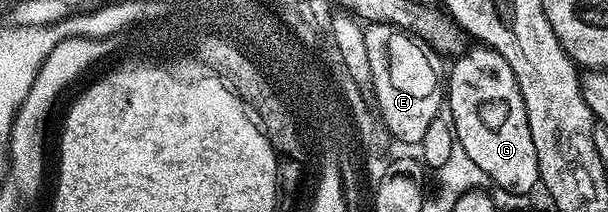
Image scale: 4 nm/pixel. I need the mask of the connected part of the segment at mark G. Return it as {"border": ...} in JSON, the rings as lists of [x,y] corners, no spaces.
{"border":[[[471,46],[462,56],[454,61],[451,77],[445,80],[445,104],[451,107],[451,124],[455,127],[455,136],[459,139],[458,147],[481,170],[485,170],[488,181],[492,185],[504,188],[507,192],[531,192],[540,183],[537,166],[537,150],[533,146],[533,134],[529,134],[529,118],[525,110],[525,102],[521,98],[521,90],[517,86],[517,78],[513,78],[513,70],[509,70],[509,62],[501,58],[494,50],[486,46]]]}

